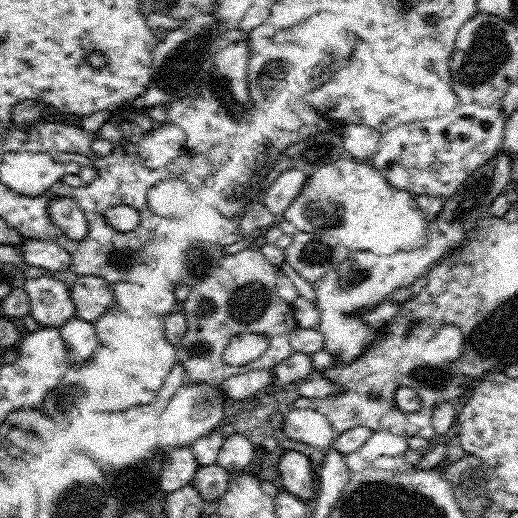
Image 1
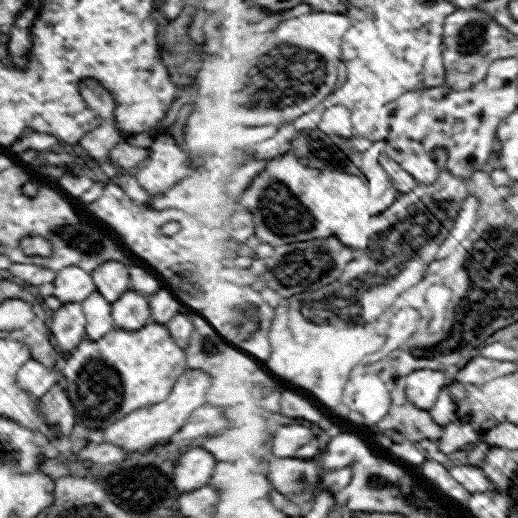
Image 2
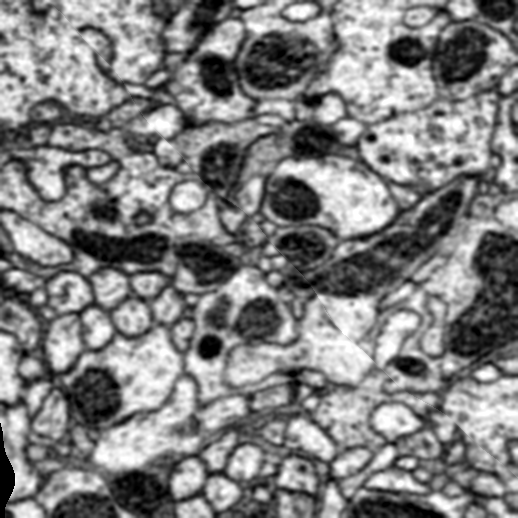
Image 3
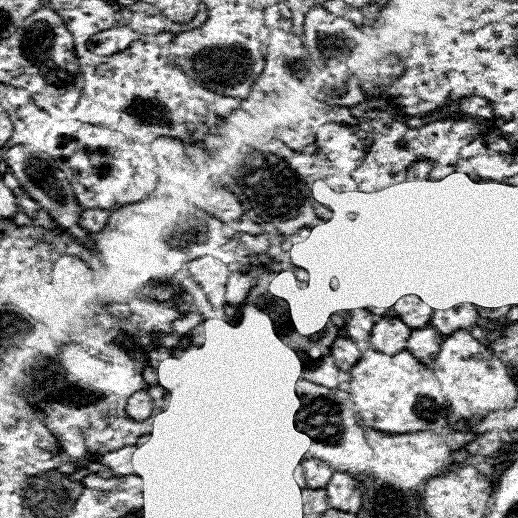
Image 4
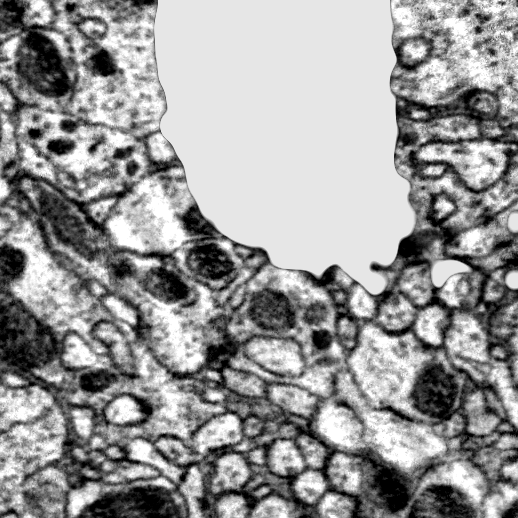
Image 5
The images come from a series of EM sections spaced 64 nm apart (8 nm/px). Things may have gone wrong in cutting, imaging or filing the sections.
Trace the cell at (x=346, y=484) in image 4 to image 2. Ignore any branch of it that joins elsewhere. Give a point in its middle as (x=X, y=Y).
(x=196, y=467)

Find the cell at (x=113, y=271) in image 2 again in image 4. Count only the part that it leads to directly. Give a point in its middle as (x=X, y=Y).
(x=414, y=305)

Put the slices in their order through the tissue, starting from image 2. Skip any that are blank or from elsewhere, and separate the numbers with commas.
2, 3, 5, 1, 4

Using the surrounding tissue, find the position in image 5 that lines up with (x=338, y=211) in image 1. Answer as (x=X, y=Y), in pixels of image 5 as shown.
(x=186, y=220)

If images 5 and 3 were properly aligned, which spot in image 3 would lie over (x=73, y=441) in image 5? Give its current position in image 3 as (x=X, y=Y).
(x=454, y=450)

